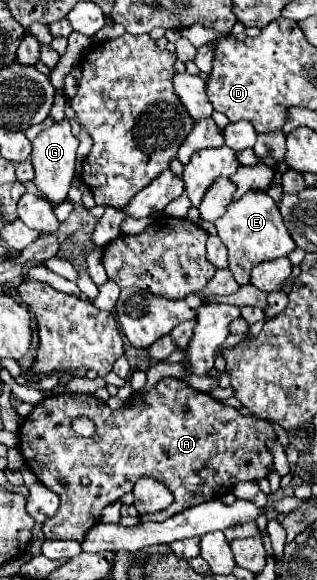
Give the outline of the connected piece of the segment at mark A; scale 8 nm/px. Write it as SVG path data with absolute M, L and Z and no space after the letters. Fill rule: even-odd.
M161 379L149 393L137 395L127 407L119 411L111 411L107 403L99 401L93 395L45 397L33 407L33 411L23 419L19 427L19 451L27 467L47 489L57 493L61 499L61 507L51 517L51 521L43 523L45 539L73 539L79 543L85 539L85 533L99 523L101 509L119 501L121 495L129 493L139 477L153 477L165 483L165 487L175 497L175 501L165 510L140 515L141 523L163 522L171 515L185 511L197 503L223 497L239 481L259 481L267 477L273 467L273 453L267 449L269 439L277 439L269 421L257 419L255 415L245 417L237 413L237 409L217 403L213 397L187 387L179 379ZM81 415L89 417L97 427L97 433L91 439L81 437L71 429L73 419ZM61 477L67 481L65 487L57 483L57 479ZM81 477L89 477L91 483L83 487Z

